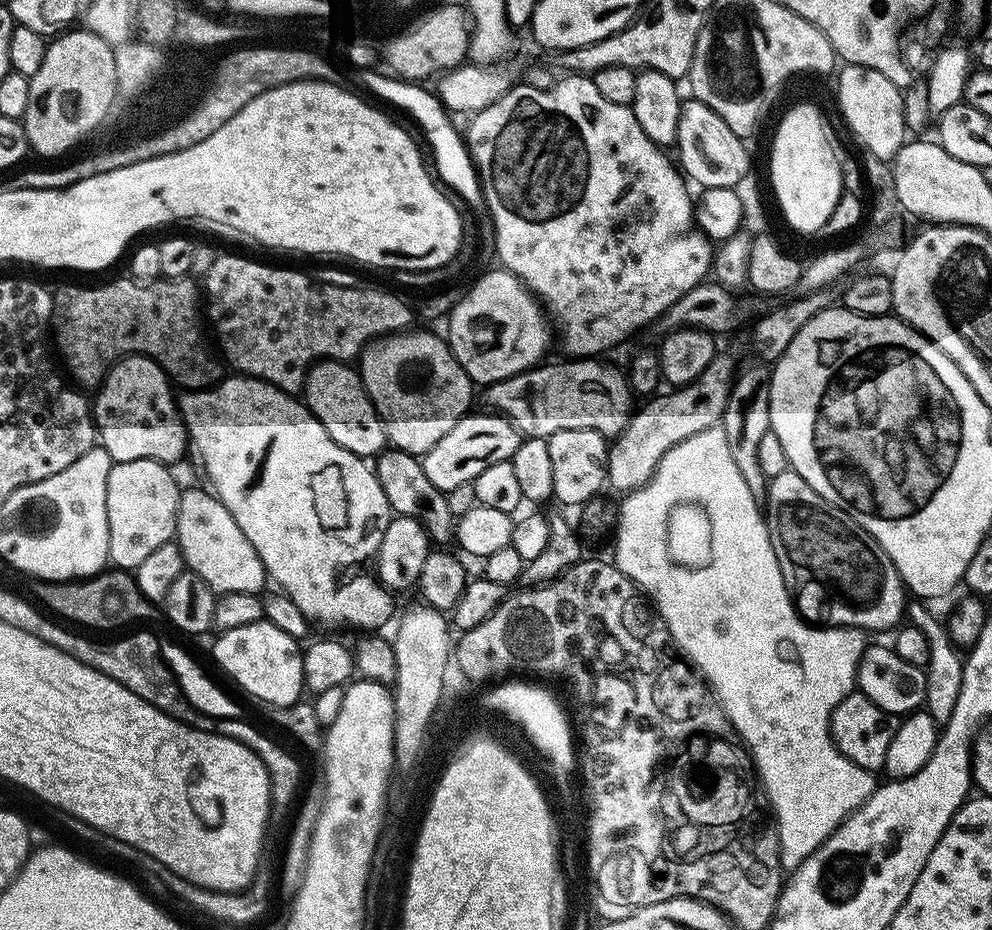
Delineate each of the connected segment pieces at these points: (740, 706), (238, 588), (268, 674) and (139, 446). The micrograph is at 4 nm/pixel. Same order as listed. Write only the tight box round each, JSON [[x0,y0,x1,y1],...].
[[614,426,878,870],[174,487,266,594],[212,619,304,709],[94,356,189,466]]

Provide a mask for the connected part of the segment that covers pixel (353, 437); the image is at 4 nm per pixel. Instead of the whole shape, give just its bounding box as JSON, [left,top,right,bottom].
[302,360,389,458]

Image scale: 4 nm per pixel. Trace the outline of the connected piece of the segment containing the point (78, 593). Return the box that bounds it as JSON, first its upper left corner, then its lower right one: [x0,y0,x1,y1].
[40,570,153,628]

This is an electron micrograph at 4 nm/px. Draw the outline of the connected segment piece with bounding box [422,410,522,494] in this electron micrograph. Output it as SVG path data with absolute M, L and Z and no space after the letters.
M492 410L476 411L469 411L468 415L462 417L458 422L454 422L454 426L448 433L422 457L426 478L430 478L432 485L442 493L446 494L450 490L454 490L454 486L472 483L473 480L478 478L478 474L482 474L482 470L486 470L486 466L494 466L494 462L511 460L520 446L521 434L505 416L501 416Z

